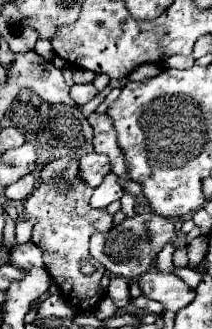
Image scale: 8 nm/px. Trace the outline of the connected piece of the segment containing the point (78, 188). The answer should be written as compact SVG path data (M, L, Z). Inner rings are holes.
M65 156L49 162L41 170L39 184L33 190L33 194L25 200L25 210L23 210L25 220L35 220L31 242L43 250L45 268L49 276L63 290L61 292L63 298L81 312L93 310L99 298L103 296L103 290L99 288L99 280L105 268L101 264L95 264L95 260L91 258L89 238L93 232L105 232L113 226L113 216L105 208L99 210L91 208L89 204L91 194L93 188L81 180L79 160L73 156ZM85 262L95 266L95 272L91 276L85 276L81 272L81 264Z

